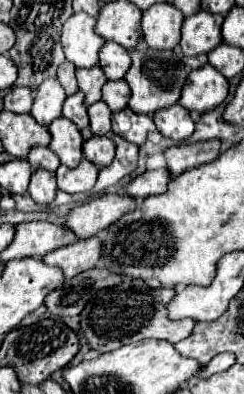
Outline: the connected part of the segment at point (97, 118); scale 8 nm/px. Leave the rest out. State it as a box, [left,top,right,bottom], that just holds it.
[89,100,111,136]

